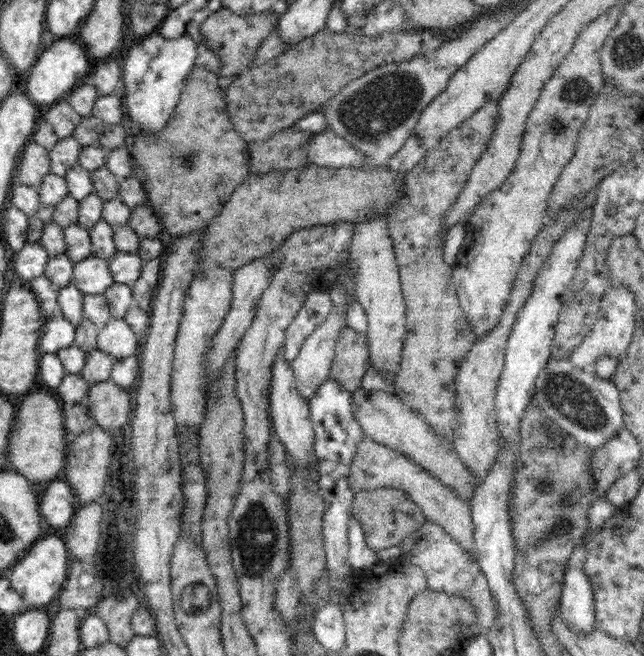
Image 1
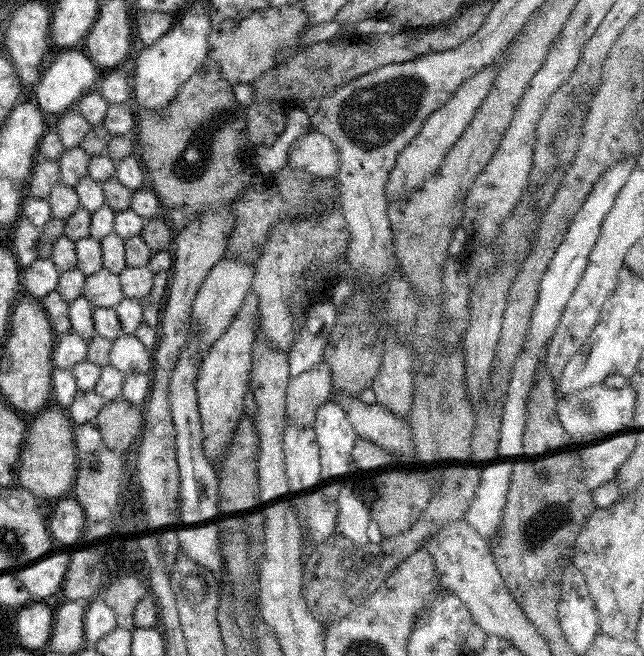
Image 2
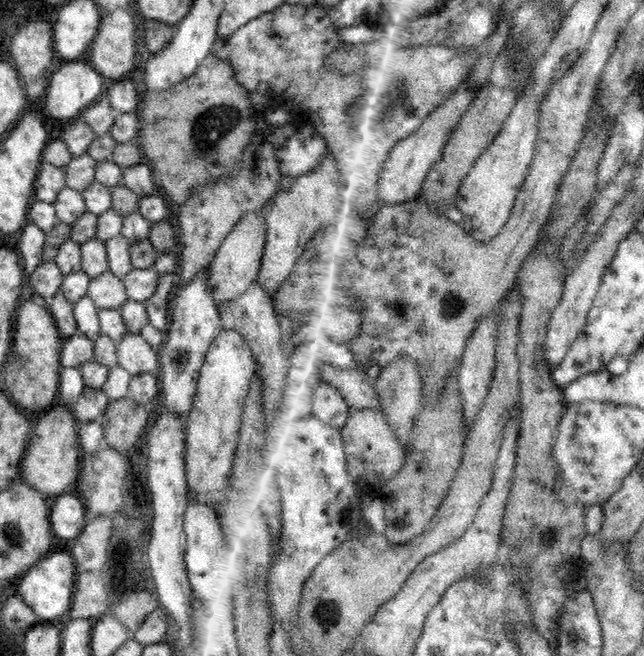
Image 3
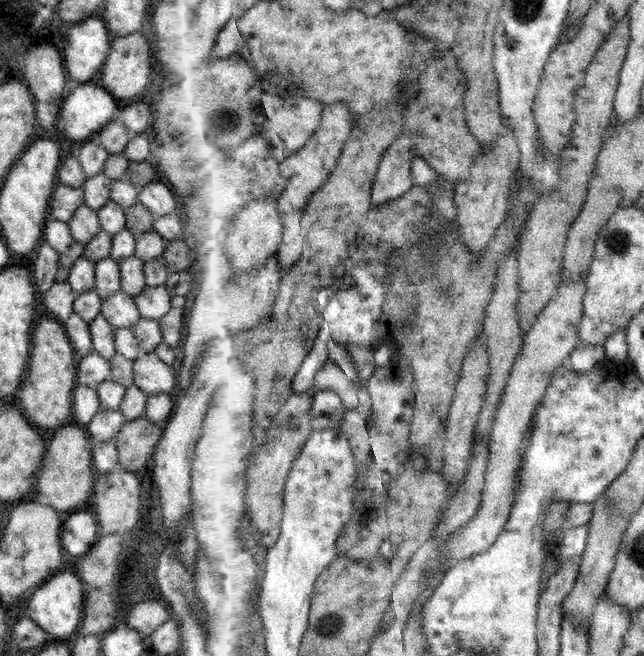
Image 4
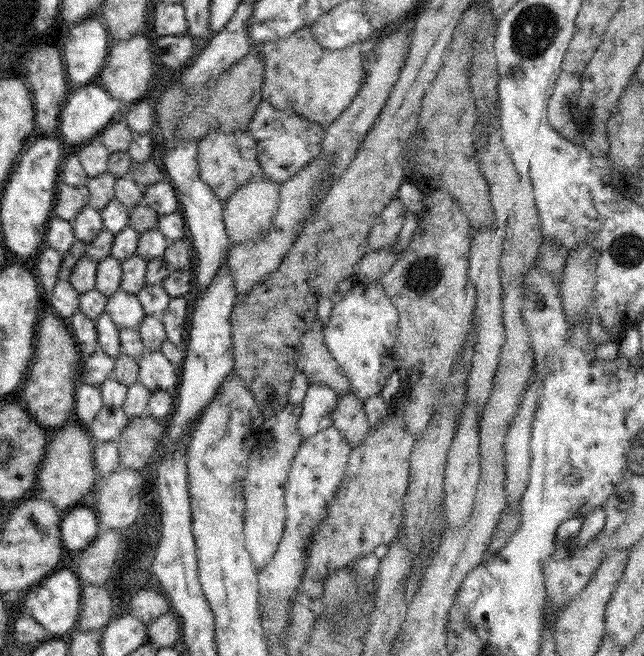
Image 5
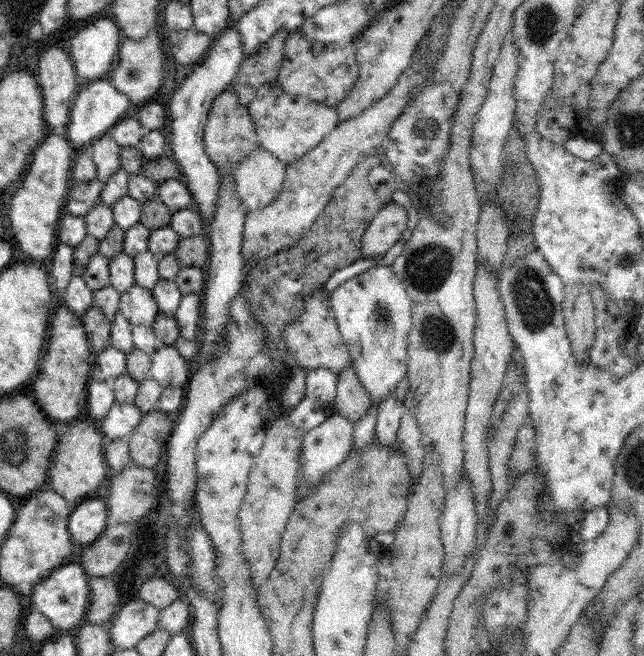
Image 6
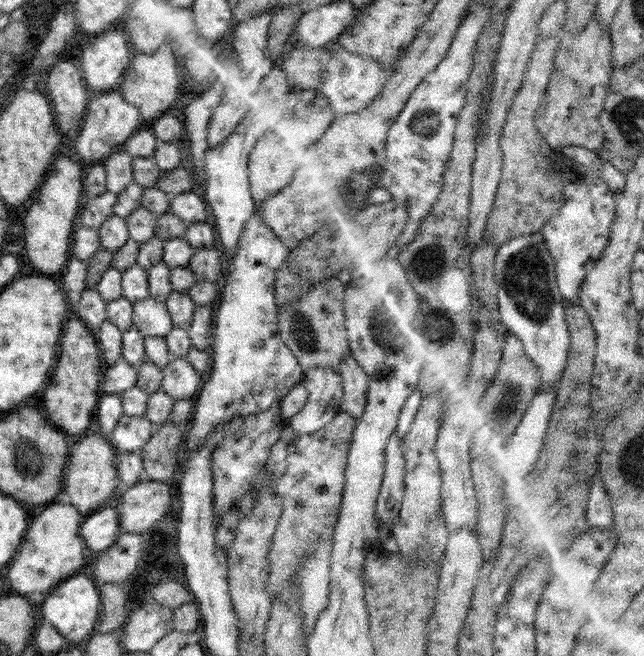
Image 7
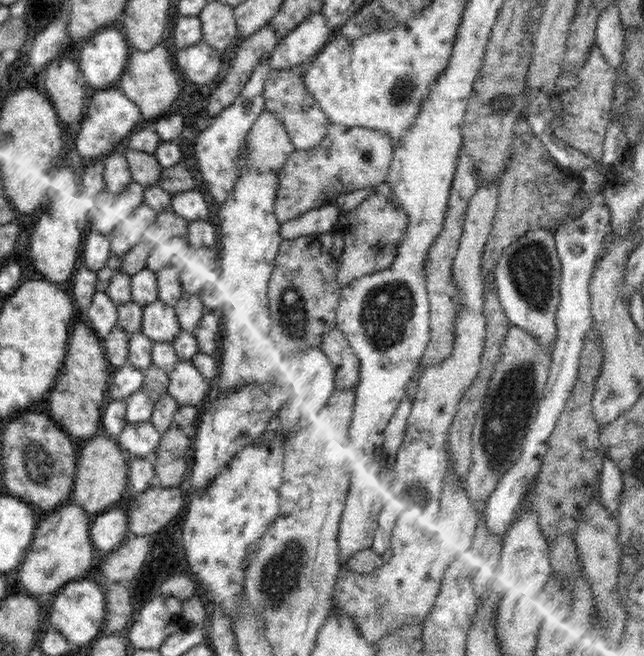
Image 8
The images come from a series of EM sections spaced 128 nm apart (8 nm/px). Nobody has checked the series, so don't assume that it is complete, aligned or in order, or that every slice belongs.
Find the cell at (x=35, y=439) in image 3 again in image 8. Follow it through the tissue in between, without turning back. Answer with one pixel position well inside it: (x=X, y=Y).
(x=100, y=481)

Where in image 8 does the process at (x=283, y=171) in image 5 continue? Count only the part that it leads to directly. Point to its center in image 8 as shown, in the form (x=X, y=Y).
(x=285, y=94)

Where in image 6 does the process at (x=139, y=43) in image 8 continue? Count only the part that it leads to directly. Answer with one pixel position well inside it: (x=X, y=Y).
(x=136, y=8)

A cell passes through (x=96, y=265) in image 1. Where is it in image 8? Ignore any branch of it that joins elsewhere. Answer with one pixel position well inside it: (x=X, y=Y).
(x=161, y=324)

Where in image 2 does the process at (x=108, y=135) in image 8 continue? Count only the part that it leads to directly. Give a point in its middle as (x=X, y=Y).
(x=63, y=83)

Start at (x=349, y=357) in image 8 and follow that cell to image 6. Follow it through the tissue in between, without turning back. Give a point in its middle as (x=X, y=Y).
(x=352, y=402)

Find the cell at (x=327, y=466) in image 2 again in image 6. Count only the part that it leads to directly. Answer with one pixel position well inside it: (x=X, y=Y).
(x=318, y=405)

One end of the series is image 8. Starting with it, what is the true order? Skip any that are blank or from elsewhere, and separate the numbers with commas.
8, 7, 6, 5, 4, 3, 2, 1

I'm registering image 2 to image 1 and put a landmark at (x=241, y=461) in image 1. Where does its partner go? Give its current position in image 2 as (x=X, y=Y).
(x=244, y=473)

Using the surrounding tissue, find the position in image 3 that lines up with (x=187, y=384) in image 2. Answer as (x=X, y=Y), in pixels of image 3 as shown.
(x=183, y=379)

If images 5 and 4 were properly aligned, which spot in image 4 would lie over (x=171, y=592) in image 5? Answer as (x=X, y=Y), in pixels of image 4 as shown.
(x=178, y=599)

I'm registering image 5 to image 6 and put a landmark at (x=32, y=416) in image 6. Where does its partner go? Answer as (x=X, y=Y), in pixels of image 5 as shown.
(x=29, y=427)

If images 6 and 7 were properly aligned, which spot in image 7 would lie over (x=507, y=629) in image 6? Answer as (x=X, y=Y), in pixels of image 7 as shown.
(x=511, y=635)

